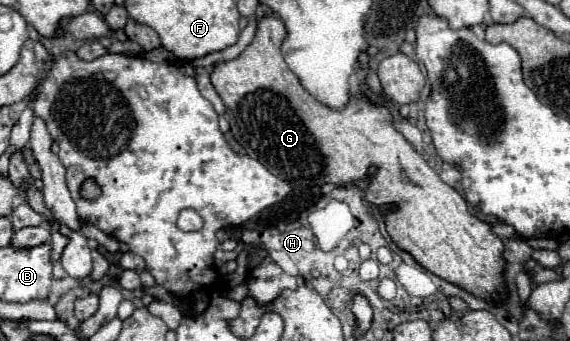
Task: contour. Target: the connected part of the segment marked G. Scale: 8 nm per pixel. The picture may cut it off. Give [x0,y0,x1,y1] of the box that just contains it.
[212,16,506,302]

